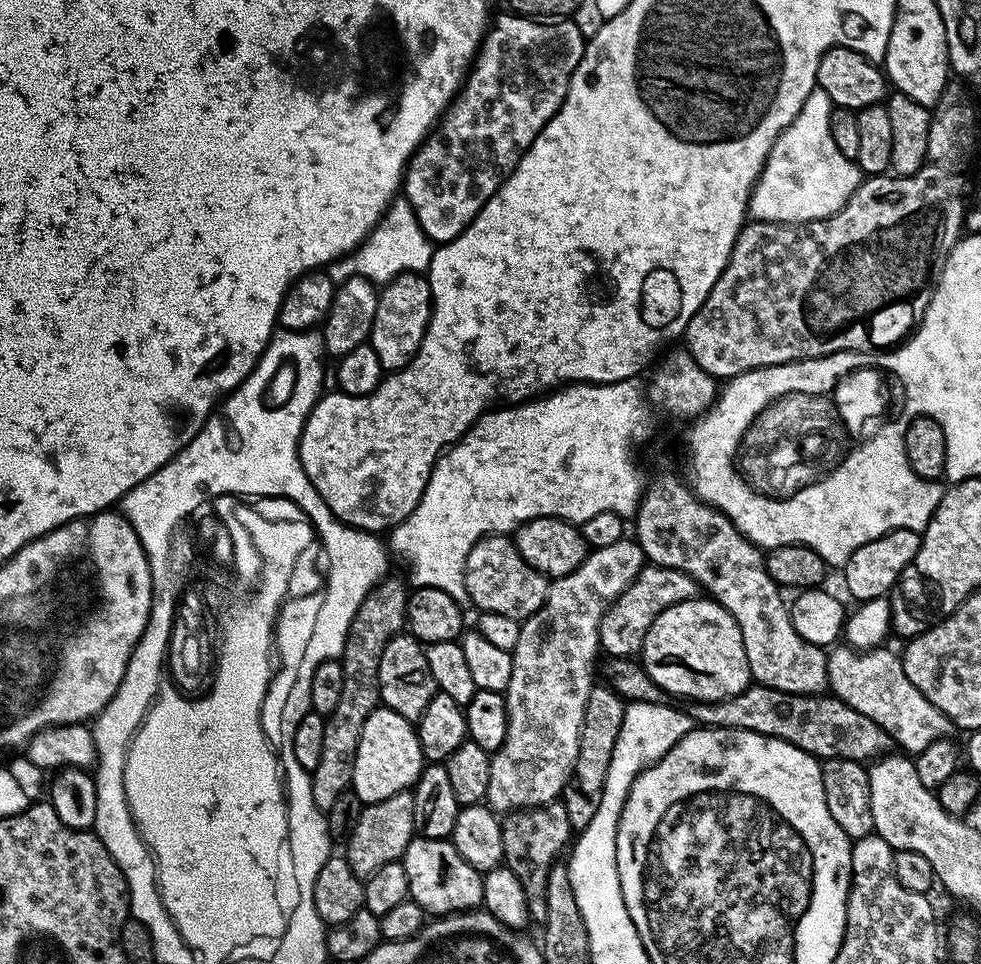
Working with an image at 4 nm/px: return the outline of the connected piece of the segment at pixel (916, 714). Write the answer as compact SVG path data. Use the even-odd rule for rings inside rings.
M836 646L828 652L828 688L831 695L838 697L846 706L866 714L870 722L882 726L886 734L900 744L905 753L915 754L926 750L935 740L949 735L948 719L930 703L926 697L906 678L904 661L887 646L867 650L851 646Z

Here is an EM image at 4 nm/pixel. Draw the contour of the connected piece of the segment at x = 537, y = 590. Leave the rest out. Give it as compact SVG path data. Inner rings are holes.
M504 534L485 536L484 539L479 540L470 550L464 563L464 585L466 594L470 594L472 599L472 608L490 614L506 614L506 618L514 618L521 622L529 620L544 605L544 599L548 597L549 583L549 577L534 570L534 566L530 566L526 558L518 554L515 539Z

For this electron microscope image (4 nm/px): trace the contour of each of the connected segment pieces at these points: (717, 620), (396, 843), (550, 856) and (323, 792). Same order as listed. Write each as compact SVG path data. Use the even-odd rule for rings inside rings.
M707 599L678 602L662 610L662 614L654 618L654 626L650 626L644 639L642 663L646 674L660 687L661 693L668 695L669 692L672 696L681 696L684 702L713 704L734 694L742 694L748 685L753 683L746 658L746 646L742 646L742 630L738 622L721 604L716 603L715 599Z
M411 791L399 792L382 802L363 805L359 810L360 817L348 836L346 855L350 862L350 870L354 870L356 876L366 878L374 874L374 870L386 866L386 862L403 861L406 846L410 846L417 831L414 795Z
M563 802L543 804L541 808L522 808L507 813L500 821L500 829L504 851L503 867L514 870L518 882L522 882L522 894L526 894L529 917L533 921L543 922L547 918L546 892L550 870L565 855L574 836L570 814L566 814Z
M392 579L377 584L362 602L348 631L344 655L339 659L342 666L342 699L338 701L338 710L330 713L324 721L322 758L310 774L314 802L325 814L331 813L340 795L352 787L354 758L362 738L362 726L366 726L366 718L370 718L380 704L378 666L382 662L382 650L386 650L386 642L390 642L390 638L401 635L406 624L410 592L407 587L404 589L402 581Z

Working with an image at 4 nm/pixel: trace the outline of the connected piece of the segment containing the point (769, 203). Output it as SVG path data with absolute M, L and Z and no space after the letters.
M813 87L810 98L798 110L794 122L782 130L782 134L774 142L770 154L760 172L760 179L752 187L752 196L748 200L748 210L753 221L769 220L775 224L809 224L811 220L821 220L833 216L846 206L846 202L860 185L862 173L855 160L846 158L838 146L834 146L834 138L830 138L828 129L828 113L830 101L826 90Z

